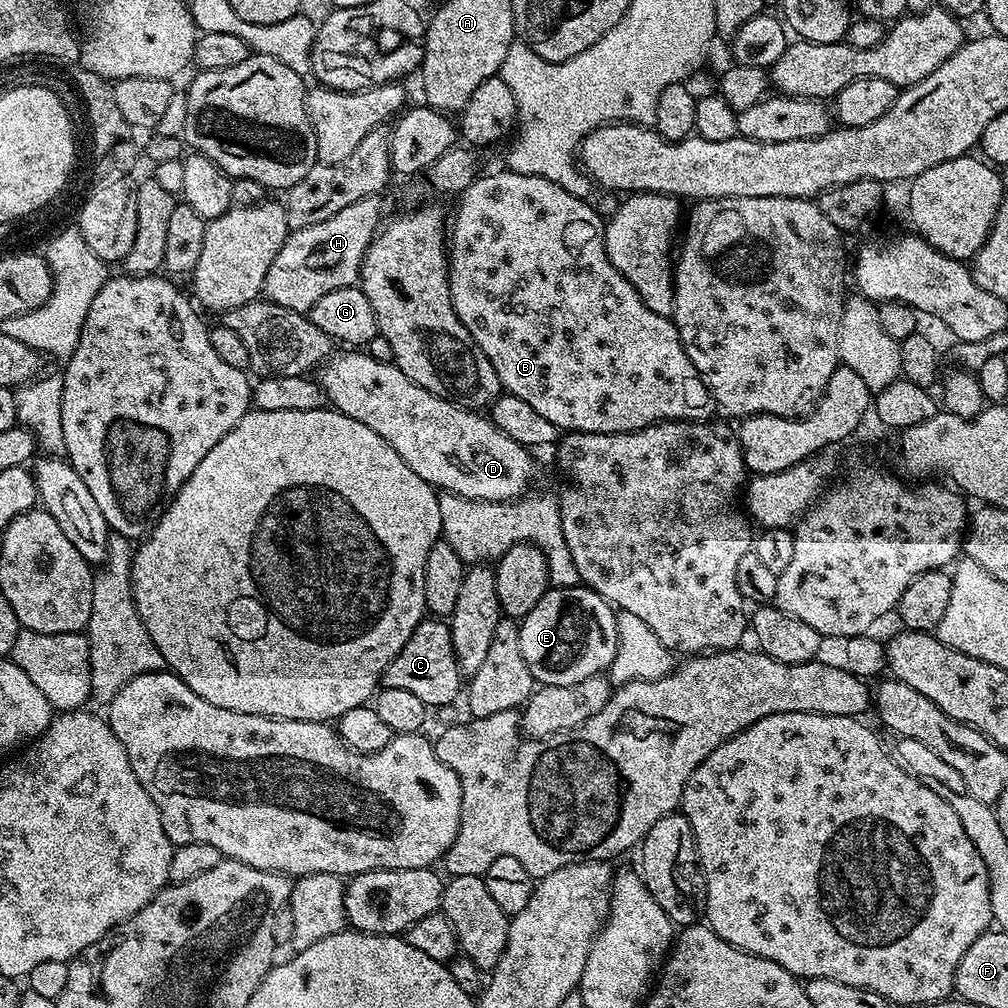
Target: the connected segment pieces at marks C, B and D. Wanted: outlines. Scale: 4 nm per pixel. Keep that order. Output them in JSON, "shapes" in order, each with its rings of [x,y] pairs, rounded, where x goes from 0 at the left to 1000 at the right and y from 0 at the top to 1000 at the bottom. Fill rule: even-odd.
{"shapes":[[[[422,613],[407,629],[403,641],[383,661],[379,672],[380,682],[391,685],[407,685],[414,692],[426,700],[447,697],[458,687],[458,668],[450,643],[444,619],[437,613]],[[457,675],[457,679],[456,679]]],[[[497,169],[485,175],[473,174],[465,187],[455,191],[456,203],[452,206],[452,215],[446,218],[446,241],[444,248],[444,283],[448,293],[448,303],[466,335],[486,355],[486,363],[490,363],[490,371],[494,371],[496,384],[503,392],[518,395],[542,419],[550,419],[553,427],[565,429],[592,429],[593,431],[609,431],[610,429],[632,429],[646,421],[654,421],[659,417],[688,417],[702,419],[707,416],[708,398],[706,390],[692,371],[688,359],[681,351],[675,338],[670,321],[664,314],[649,312],[641,300],[625,284],[625,280],[610,266],[601,252],[599,239],[599,223],[594,209],[583,203],[582,197],[558,188],[558,185],[550,185],[537,175],[523,175]]],[[[361,347],[337,348],[326,353],[315,365],[315,380],[323,391],[325,401],[332,408],[351,415],[351,419],[367,423],[367,427],[371,427],[375,435],[382,437],[393,447],[395,454],[399,454],[399,458],[403,458],[403,462],[407,462],[407,466],[415,470],[415,474],[419,474],[437,488],[449,488],[451,492],[463,496],[503,498],[515,496],[525,487],[524,479],[532,468],[531,462],[528,461],[529,449],[520,441],[510,438],[510,435],[506,435],[498,427],[494,427],[494,423],[489,421],[483,412],[427,391],[427,387],[403,375],[403,371],[399,371],[399,367],[393,364],[392,360],[373,358]]]]}

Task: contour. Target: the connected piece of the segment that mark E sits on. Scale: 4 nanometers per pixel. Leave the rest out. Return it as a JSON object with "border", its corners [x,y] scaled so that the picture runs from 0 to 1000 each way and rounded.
{"border":[[[545,582],[538,593],[534,593],[534,601],[530,601],[530,605],[515,616],[518,653],[522,653],[522,661],[526,661],[529,676],[536,681],[569,681],[569,677],[602,668],[613,645],[611,609],[612,604],[587,583]]]}

